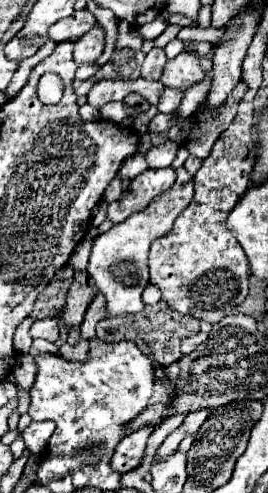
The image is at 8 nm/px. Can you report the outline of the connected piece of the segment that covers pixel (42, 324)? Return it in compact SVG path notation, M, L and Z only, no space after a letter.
M43 318L35 320L31 326L33 338L45 338L49 342L55 342L59 338L59 320L57 318Z

